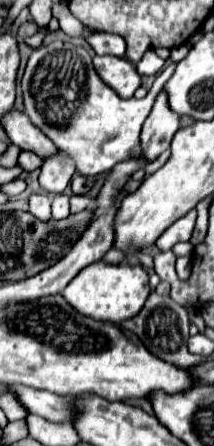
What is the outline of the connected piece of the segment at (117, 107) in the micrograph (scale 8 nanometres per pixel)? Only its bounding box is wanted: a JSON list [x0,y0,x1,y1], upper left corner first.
[21,41,177,177]

